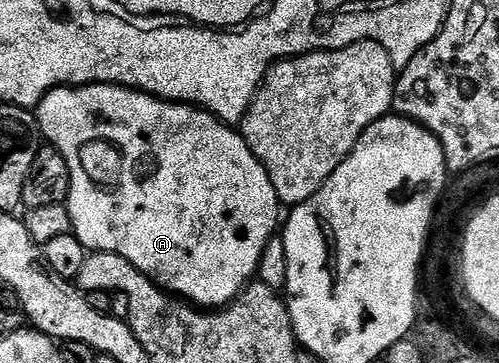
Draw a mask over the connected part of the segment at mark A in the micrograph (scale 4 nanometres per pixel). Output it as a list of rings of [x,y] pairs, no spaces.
[[[86,83],[83,87],[55,87],[42,97],[42,101],[34,108],[36,120],[40,123],[40,134],[51,146],[56,147],[70,169],[70,193],[67,209],[72,222],[72,234],[89,253],[105,251],[118,253],[118,257],[126,257],[130,265],[134,265],[153,283],[163,287],[165,291],[201,308],[223,309],[257,278],[256,270],[262,257],[262,249],[278,231],[282,219],[282,204],[266,169],[254,157],[250,145],[246,145],[244,136],[235,126],[223,123],[208,111],[201,111],[186,103],[170,103],[138,91],[135,87],[120,87],[116,83]]]

